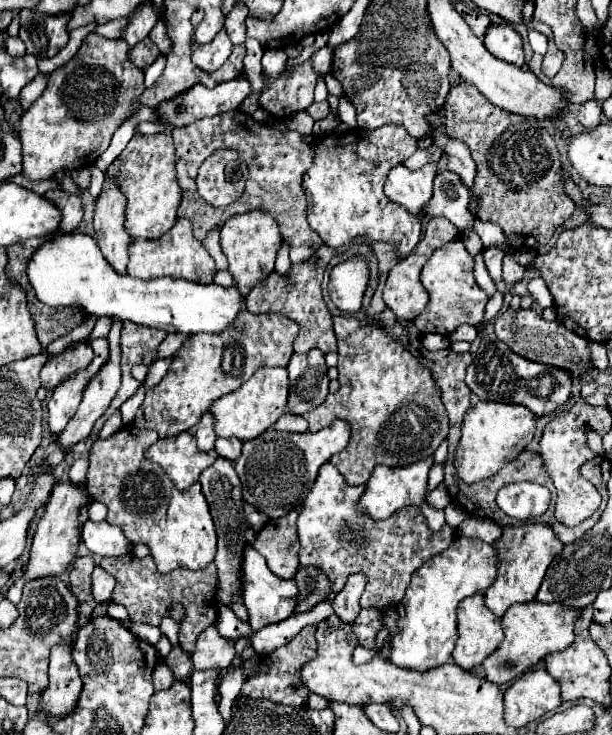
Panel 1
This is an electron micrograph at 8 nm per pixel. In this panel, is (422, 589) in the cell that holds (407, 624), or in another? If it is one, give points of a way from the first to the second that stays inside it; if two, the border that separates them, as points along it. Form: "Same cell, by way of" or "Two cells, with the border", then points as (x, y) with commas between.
Same cell, by way of (412, 608)

